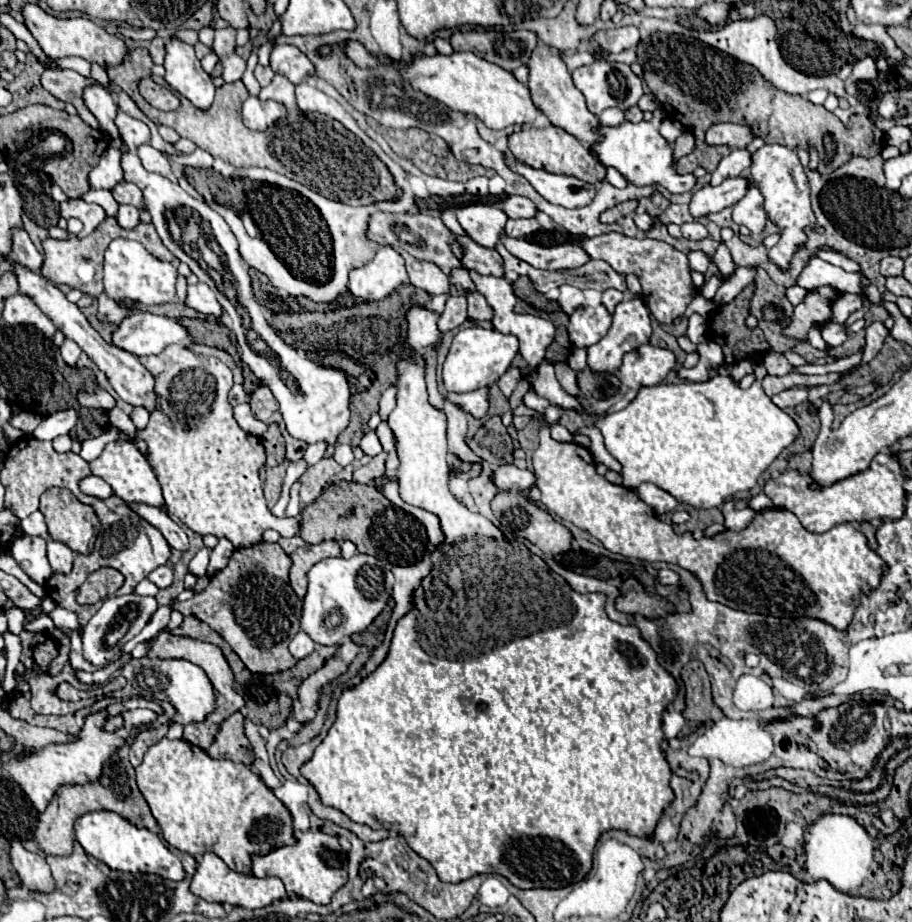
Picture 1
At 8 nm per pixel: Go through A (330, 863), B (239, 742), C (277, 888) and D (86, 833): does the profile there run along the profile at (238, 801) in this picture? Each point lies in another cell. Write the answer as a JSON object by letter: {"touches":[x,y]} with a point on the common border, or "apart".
{"A":{"touches":[272,849]},"B":{"touches":[226,759]},"C":{"touches":[221,860]},"D":{"touches":[164,840]}}

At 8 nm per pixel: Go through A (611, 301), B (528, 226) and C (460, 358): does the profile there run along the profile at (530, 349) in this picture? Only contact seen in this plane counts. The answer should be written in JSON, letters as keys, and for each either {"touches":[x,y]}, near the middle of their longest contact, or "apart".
{"A":"apart","B":"apart","C":{"touches":[509,334]}}

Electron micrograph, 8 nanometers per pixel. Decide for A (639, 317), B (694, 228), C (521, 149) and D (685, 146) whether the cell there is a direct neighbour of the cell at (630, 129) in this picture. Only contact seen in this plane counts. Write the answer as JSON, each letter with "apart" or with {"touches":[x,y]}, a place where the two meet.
{"A":"apart","B":"apart","C":{"touches":[596,157]},"D":{"touches":[674,152]}}

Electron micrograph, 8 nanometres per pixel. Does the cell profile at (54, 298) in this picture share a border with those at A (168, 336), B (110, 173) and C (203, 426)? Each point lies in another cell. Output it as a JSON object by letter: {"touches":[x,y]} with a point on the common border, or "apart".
{"A":{"touches":[125,350]},"B":"apart","C":{"touches":[153,383]}}

